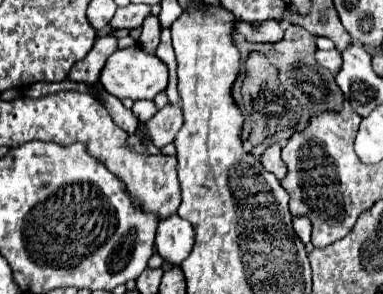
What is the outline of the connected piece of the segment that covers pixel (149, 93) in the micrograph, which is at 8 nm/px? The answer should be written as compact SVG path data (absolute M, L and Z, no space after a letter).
M132 45L126 49L118 49L108 57L108 61L100 73L100 83L104 85L104 89L110 95L114 95L118 99L124 99L124 97L130 97L132 101L154 99L156 93L164 91L168 85L168 69L156 55L146 55L140 49L140 45Z

